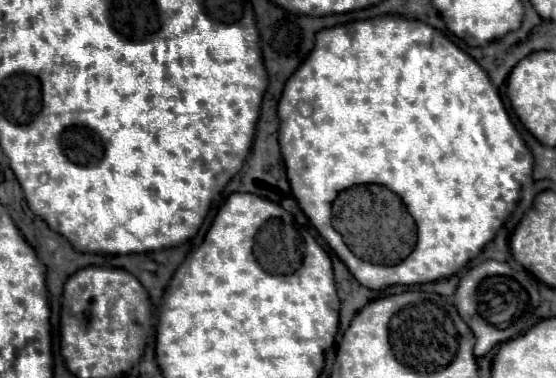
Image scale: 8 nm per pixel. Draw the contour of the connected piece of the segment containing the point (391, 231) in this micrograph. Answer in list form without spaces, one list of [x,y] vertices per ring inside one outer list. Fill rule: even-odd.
[[[376,16],[376,18],[362,20],[362,22],[352,22],[352,24],[322,30],[316,38],[316,48],[310,52],[310,56],[298,68],[298,72],[294,72],[294,76],[290,76],[290,80],[286,82],[280,104],[278,104],[278,116],[280,116],[280,138],[278,138],[280,150],[282,150],[286,174],[288,174],[290,188],[292,188],[296,202],[300,204],[304,214],[310,218],[310,222],[312,222],[318,234],[328,242],[328,246],[336,252],[336,256],[348,266],[348,270],[354,274],[354,278],[370,290],[384,290],[388,286],[398,286],[398,284],[406,284],[406,286],[426,284],[426,282],[436,282],[436,280],[458,274],[470,260],[474,260],[482,252],[482,248],[494,238],[494,234],[500,230],[500,226],[506,222],[506,218],[514,212],[516,202],[520,198],[520,180],[518,178],[524,180],[528,176],[528,168],[532,172],[532,164],[534,164],[532,154],[530,154],[530,160],[528,160],[528,148],[522,142],[520,134],[516,132],[514,124],[510,122],[510,118],[504,110],[504,104],[502,104],[494,84],[490,82],[488,74],[468,54],[464,54],[445,34],[436,30],[436,28],[430,28],[428,24],[424,24],[420,20],[408,20],[408,18],[402,18],[402,16]],[[300,102],[306,102],[306,104],[312,106],[310,116],[302,116],[298,112]]]

